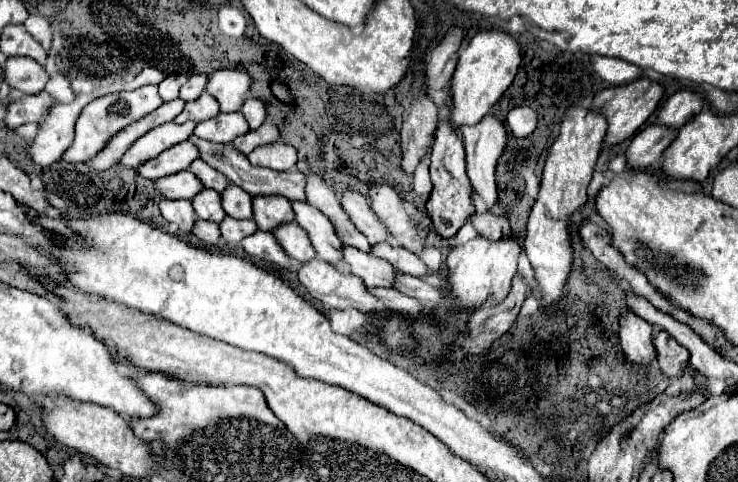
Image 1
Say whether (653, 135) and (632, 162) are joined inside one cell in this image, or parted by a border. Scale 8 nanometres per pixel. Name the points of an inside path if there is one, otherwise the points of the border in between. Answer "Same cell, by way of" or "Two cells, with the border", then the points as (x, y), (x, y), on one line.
Same cell, by way of (641, 147)

